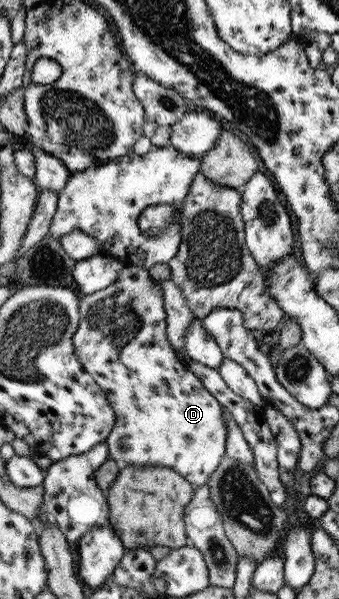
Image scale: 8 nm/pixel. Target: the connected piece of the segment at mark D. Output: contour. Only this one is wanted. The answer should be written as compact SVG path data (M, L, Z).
M123 267L112 285L79 299L80 321L73 335L73 345L80 364L100 385L115 413L114 427L105 441L109 457L121 466L170 467L194 487L200 487L207 483L226 454L228 424L224 420L223 405L201 385L168 341L161 287L146 269Z

